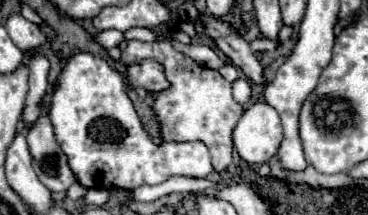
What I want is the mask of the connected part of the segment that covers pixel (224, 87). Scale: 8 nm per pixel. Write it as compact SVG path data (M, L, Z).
M130 40L122 52L122 64L152 58L166 68L166 76L172 84L168 92L154 96L154 108L162 122L162 138L174 142L200 140L212 154L212 166L216 172L224 172L232 162L232 128L240 120L244 106L232 98L232 84L218 72L198 66L190 56L174 50L168 42L140 42Z

